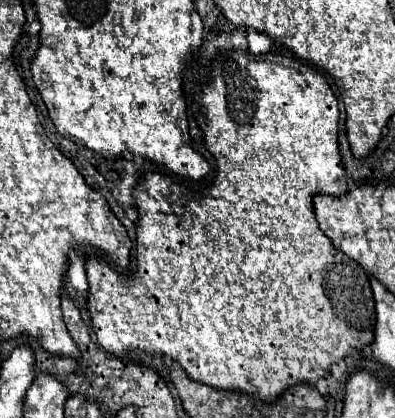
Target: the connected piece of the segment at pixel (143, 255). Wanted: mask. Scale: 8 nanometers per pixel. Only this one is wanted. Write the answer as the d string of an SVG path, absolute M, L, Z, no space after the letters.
M230 52L230 54L222 54L220 58L216 58L212 62L212 72L210 72L210 82L202 88L202 90L196 90L194 94L194 102L192 102L192 108L194 108L194 116L196 116L196 122L198 126L202 128L204 132L204 140L206 140L206 148L212 152L212 156L216 158L216 176L212 180L212 184L208 188L202 188L200 192L196 190L196 194L190 190L188 192L188 182L176 178L176 176L168 176L168 174L158 174L158 172L148 172L146 174L146 186L144 188L138 188L138 194L134 194L136 198L136 204L138 204L138 214L140 214L140 220L138 220L138 238L136 238L136 258L138 258L138 272L134 276L120 276L116 274L116 270L112 270L106 262L100 262L96 258L86 258L86 270L88 270L88 288L90 288L90 296L88 296L88 310L92 314L92 324L94 324L94 332L96 332L96 338L98 338L98 344L112 356L126 356L130 352L144 352L144 354L156 354L156 356L162 356L162 358L168 358L172 362L178 362L188 376L192 376L192 380L196 382L202 382L202 384L208 384L208 386L214 386L216 390L230 390L230 392L238 392L238 394L250 394L262 402L270 402L270 400L276 400L278 396L282 396L282 392L286 392L288 386L294 386L294 384L316 384L322 376L328 376L330 370L332 370L332 364L338 364L340 360L344 360L346 356L350 356L354 350L362 350L364 346L370 346L372 340L374 340L374 326L376 326L376 310L374 310L374 296L372 296L372 288L370 288L370 280L368 276L362 272L362 268L358 264L354 264L350 258L346 258L342 252L338 252L332 242L322 234L322 230L318 228L318 222L316 222L316 214L314 214L314 196L316 194L328 194L333 196L340 196L346 193L344 190L348 190L348 182L346 182L346 174L344 174L344 166L342 166L342 156L340 156L340 150L338 150L338 116L340 116L340 110L338 110L338 100L334 96L334 92L330 90L330 84L326 82L326 78L316 70L312 68L310 64L306 62L300 62L300 60L292 60L292 58L286 58L286 56L280 56L280 54L274 54L274 52L268 52L266 56L254 56L254 54L244 54L244 52Z

